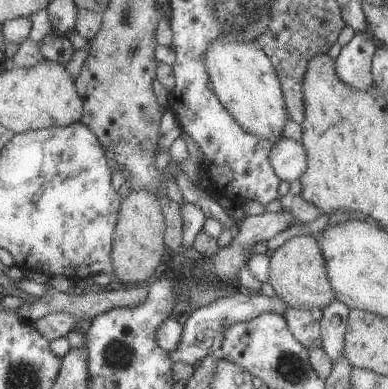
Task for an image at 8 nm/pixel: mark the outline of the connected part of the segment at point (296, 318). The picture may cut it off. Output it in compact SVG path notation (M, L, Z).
M287 306L283 312L289 332L301 346L307 349L320 347L321 310L299 310Z

